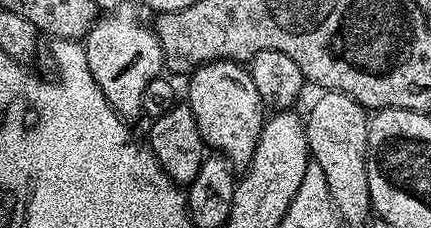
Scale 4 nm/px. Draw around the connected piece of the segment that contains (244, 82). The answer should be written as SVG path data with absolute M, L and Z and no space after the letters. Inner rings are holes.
M208 62L188 75L189 98L187 104L199 124L199 132L203 136L206 147L212 148L216 153L226 157L234 167L248 167L253 158L255 148L259 144L261 129L265 126L267 107L255 89L255 80L251 80L248 69L240 62Z

